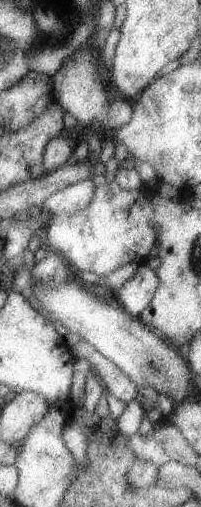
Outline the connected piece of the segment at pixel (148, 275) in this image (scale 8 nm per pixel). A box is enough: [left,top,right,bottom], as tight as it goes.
[116,263,157,317]

